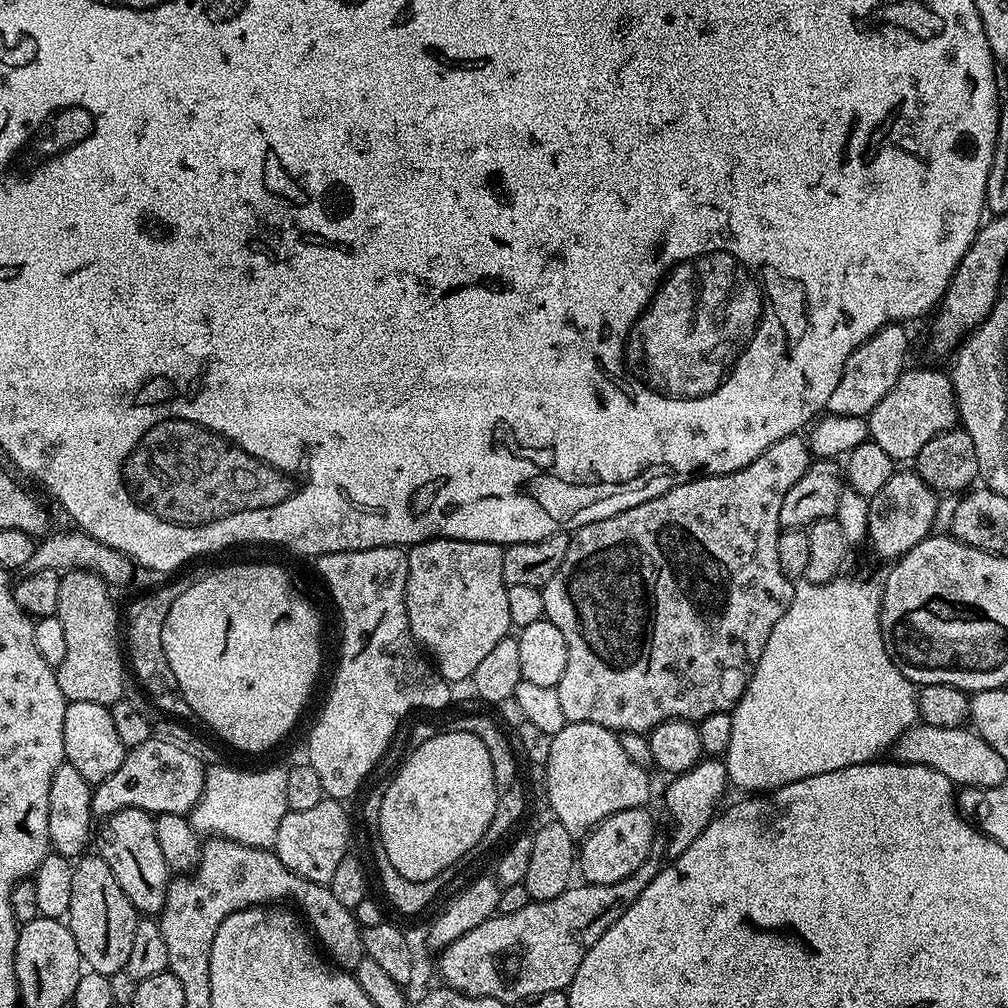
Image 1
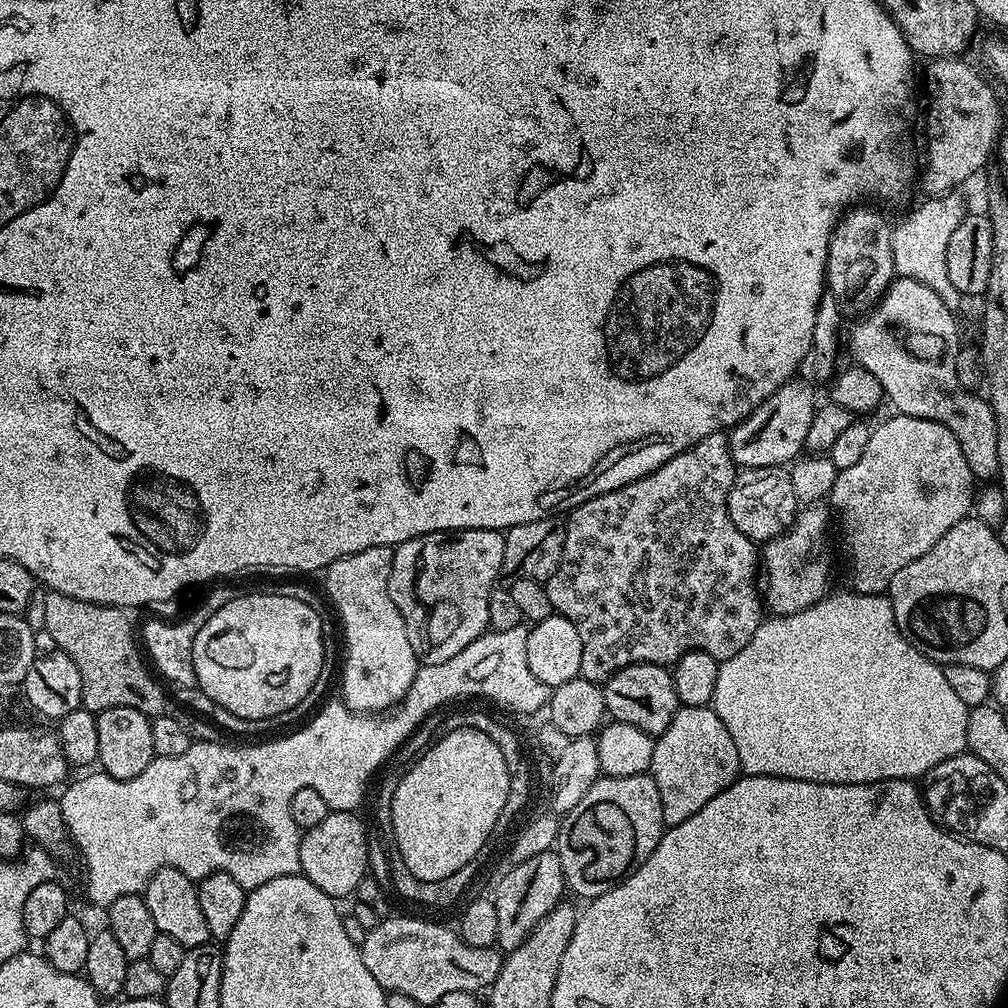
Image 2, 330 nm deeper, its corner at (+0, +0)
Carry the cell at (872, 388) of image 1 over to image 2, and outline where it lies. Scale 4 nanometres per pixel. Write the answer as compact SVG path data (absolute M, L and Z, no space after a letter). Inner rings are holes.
M853 206L836 224L828 247L826 284L845 305L863 313L877 304L897 275L892 253L893 225L876 208Z

